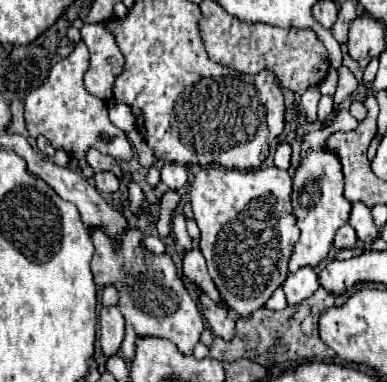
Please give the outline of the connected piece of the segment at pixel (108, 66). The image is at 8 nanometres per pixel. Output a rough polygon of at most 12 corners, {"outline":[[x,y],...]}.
{"outline":[[114,17],[82,27],[90,49],[84,83],[92,95],[112,99],[124,55],[106,29]]}

